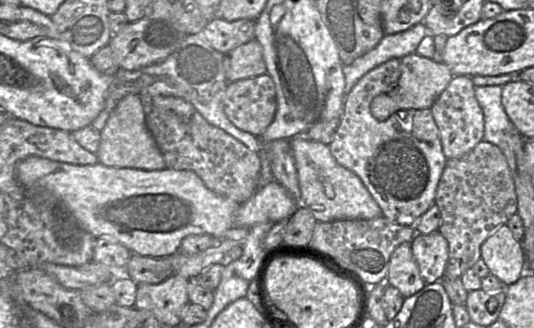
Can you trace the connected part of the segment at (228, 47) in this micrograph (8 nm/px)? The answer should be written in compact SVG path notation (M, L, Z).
M214 18L201 33L219 52L227 54L234 48L255 39L255 20L227 21Z

